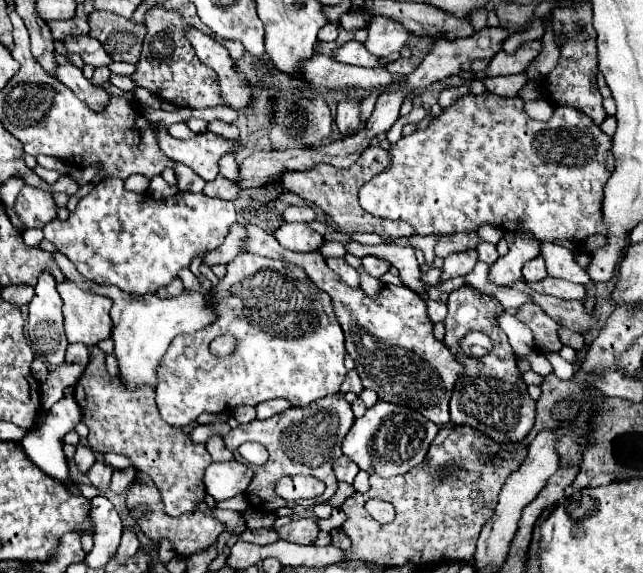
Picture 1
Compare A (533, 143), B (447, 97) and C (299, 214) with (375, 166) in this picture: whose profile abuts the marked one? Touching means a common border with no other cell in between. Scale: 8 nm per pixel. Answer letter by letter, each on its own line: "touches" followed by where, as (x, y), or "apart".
A: touches (376, 215)
B: apart
C: touches (315, 208)

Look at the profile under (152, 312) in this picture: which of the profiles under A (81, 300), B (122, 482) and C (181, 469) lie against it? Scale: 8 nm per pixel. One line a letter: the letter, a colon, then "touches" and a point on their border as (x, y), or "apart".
A: touches (97, 294)
B: apart
C: touches (133, 389)

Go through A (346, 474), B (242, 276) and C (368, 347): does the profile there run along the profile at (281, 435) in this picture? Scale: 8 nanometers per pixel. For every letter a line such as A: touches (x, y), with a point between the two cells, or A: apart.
A: touches (333, 470)
B: touches (315, 400)
C: apart

